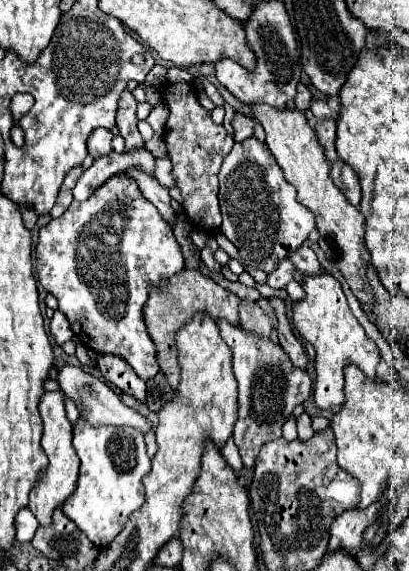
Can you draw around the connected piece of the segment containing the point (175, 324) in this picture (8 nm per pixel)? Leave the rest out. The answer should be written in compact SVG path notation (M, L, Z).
M183 268L169 280L161 280L159 286L149 286L149 298L143 308L143 318L145 318L149 336L157 346L157 364L173 388L177 388L177 384L179 384L177 348L175 348L175 338L173 338L175 330L179 330L197 312L207 312L215 320L225 318L231 324L237 324L237 320L239 320L237 306L239 306L239 298L233 292L221 288L209 276L203 276L199 270Z

